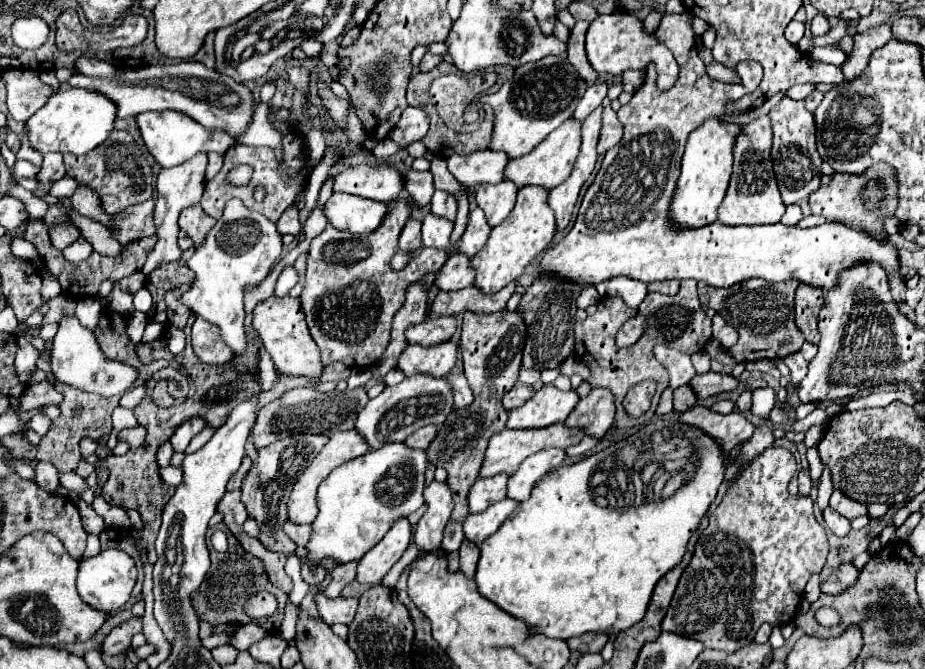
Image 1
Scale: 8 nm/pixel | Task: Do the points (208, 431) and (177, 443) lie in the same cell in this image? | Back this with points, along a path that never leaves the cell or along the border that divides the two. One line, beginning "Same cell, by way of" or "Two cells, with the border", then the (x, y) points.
Two cells, with the border (185, 452), (191, 440), (196, 435), (198, 435), (206, 427), (207, 424)

